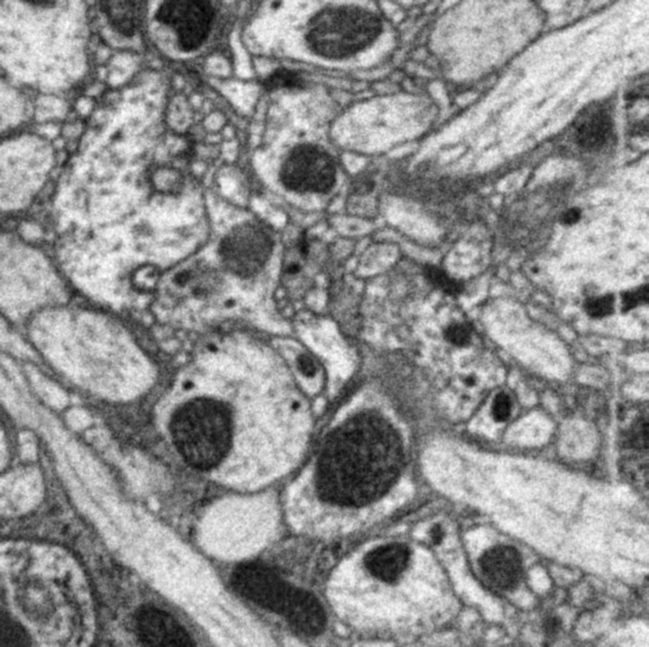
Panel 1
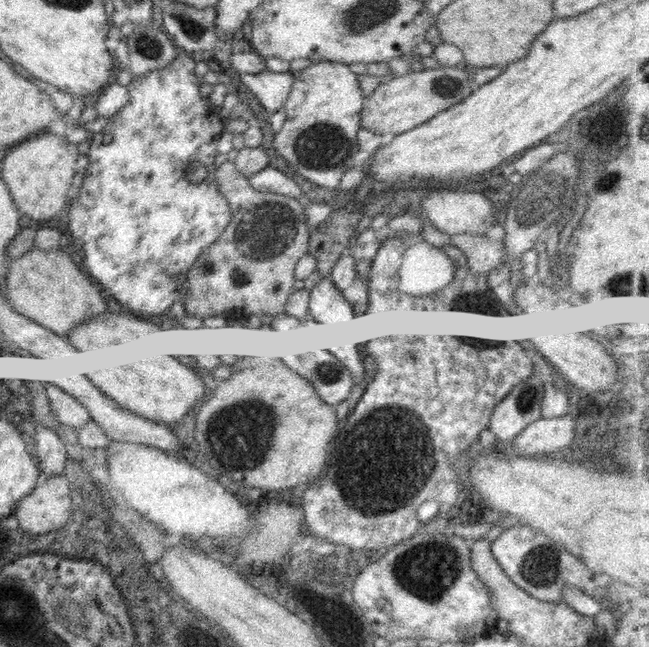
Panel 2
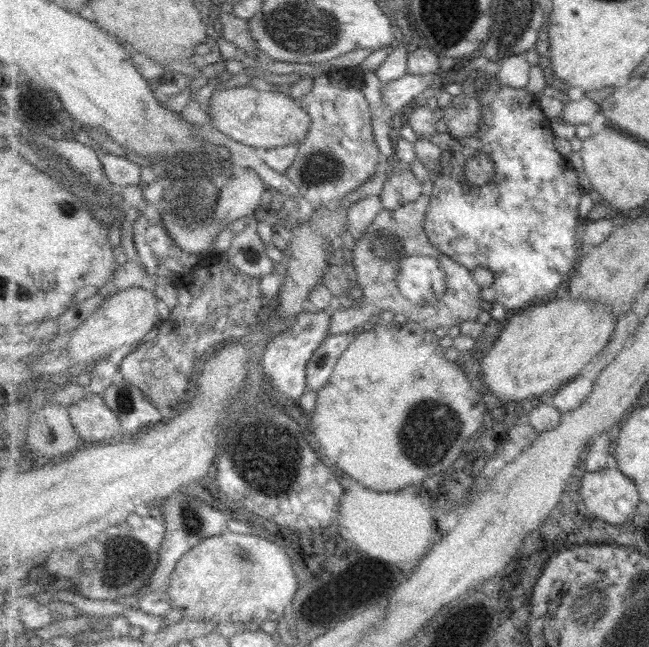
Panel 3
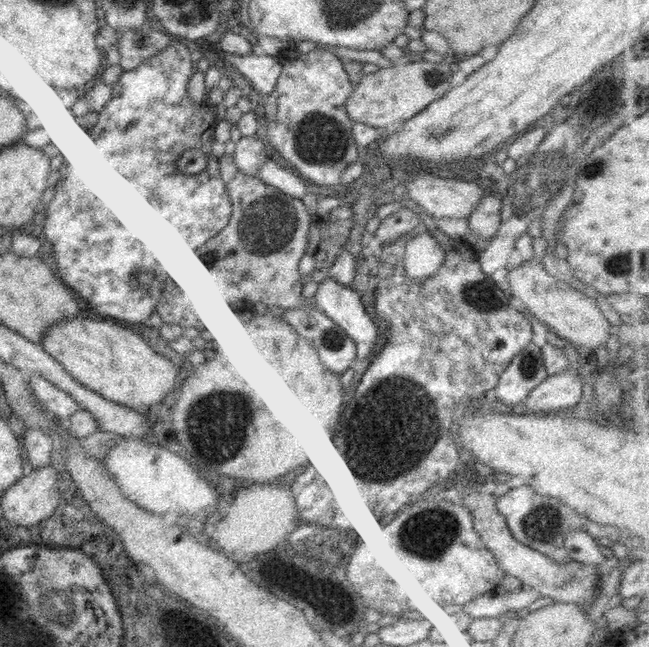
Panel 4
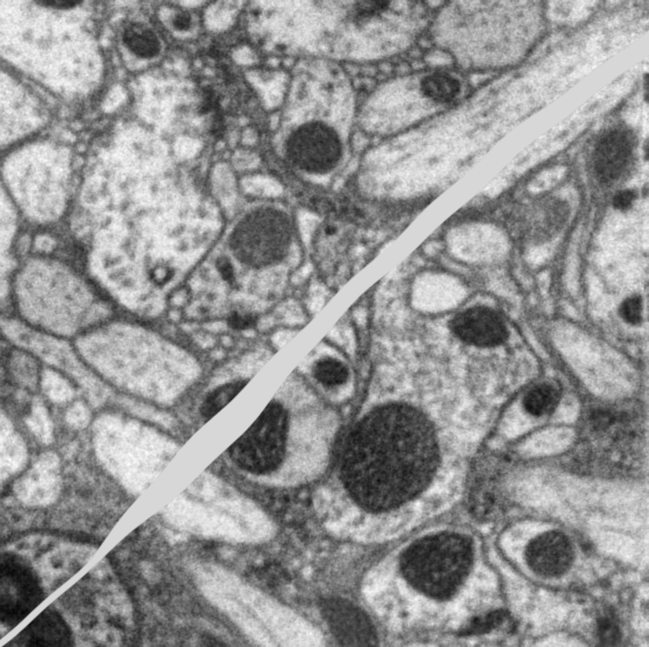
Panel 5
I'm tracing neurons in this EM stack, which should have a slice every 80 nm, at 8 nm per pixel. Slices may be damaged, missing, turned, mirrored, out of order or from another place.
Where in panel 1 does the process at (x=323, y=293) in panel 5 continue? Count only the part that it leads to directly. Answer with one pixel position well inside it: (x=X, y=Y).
(x=320, y=335)

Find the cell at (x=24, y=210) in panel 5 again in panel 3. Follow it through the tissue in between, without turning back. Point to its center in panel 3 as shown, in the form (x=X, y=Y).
(x=623, y=172)

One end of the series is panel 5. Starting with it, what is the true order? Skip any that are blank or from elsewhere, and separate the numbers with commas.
5, 2, 4, 1, 3

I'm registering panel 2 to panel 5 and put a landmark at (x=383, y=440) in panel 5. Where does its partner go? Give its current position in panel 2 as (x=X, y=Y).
(x=380, y=442)

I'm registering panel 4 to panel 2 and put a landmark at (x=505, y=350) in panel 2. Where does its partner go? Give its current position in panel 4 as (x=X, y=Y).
(x=506, y=313)

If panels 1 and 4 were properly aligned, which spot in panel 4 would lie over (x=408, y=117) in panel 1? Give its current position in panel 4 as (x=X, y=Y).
(x=412, y=88)

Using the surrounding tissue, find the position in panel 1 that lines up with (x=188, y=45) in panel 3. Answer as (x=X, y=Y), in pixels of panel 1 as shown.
(x=446, y=53)

